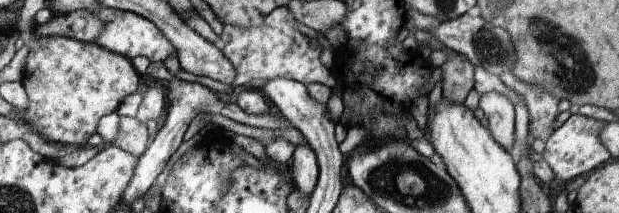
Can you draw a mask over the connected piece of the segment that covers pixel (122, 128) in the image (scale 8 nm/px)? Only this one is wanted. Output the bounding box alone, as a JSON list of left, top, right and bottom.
[110,116,150,157]

